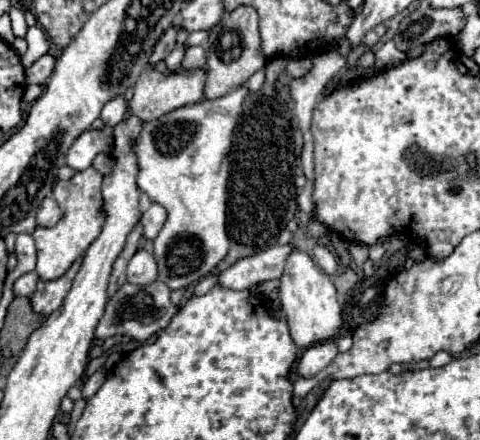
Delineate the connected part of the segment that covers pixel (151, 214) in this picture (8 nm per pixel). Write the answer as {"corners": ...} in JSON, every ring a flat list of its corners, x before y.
{"corners":[[151,204,151,208,141,216,141,224,143,224,143,236,147,240,153,240,159,234,161,226,165,224,165,208]]}

